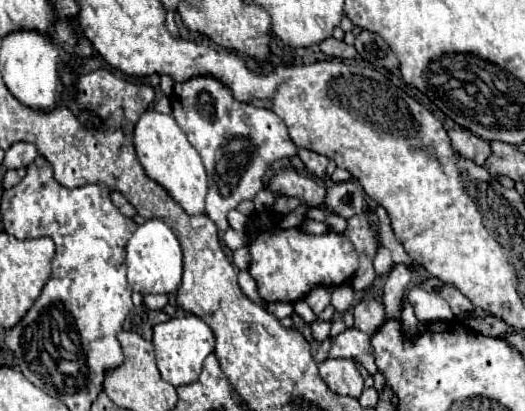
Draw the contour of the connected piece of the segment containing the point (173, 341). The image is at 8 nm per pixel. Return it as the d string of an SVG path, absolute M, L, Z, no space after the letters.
M187 314L187 316L175 316L167 322L157 324L153 328L153 346L155 346L155 356L157 356L157 368L163 380L171 382L173 386L183 386L199 378L203 360L215 348L215 336L211 328L199 316Z

